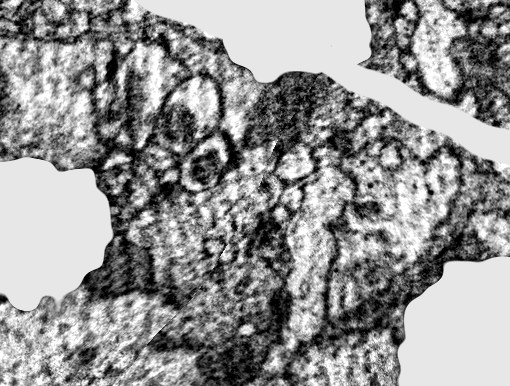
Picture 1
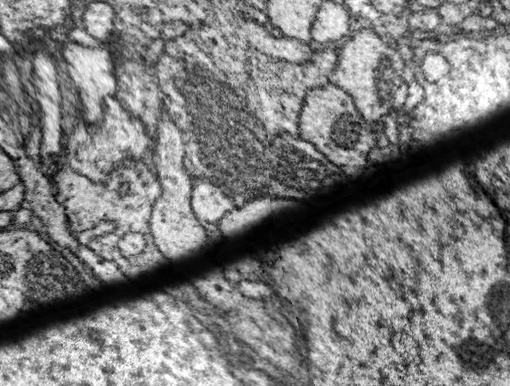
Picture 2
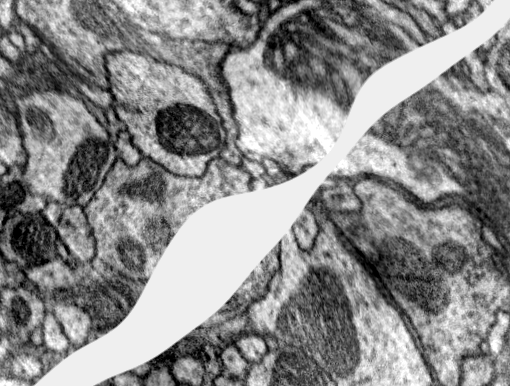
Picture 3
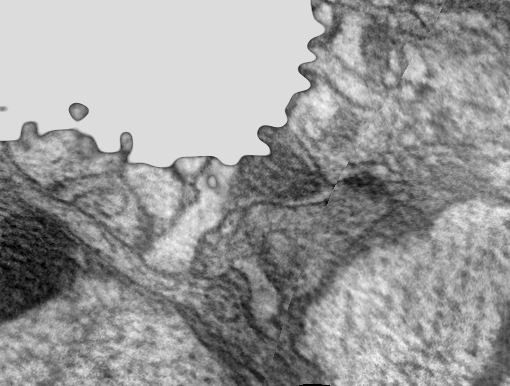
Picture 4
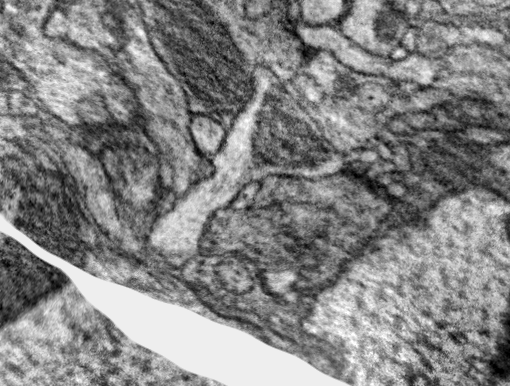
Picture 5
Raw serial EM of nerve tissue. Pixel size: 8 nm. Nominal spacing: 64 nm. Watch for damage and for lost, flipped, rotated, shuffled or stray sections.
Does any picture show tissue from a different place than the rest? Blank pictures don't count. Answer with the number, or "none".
3

